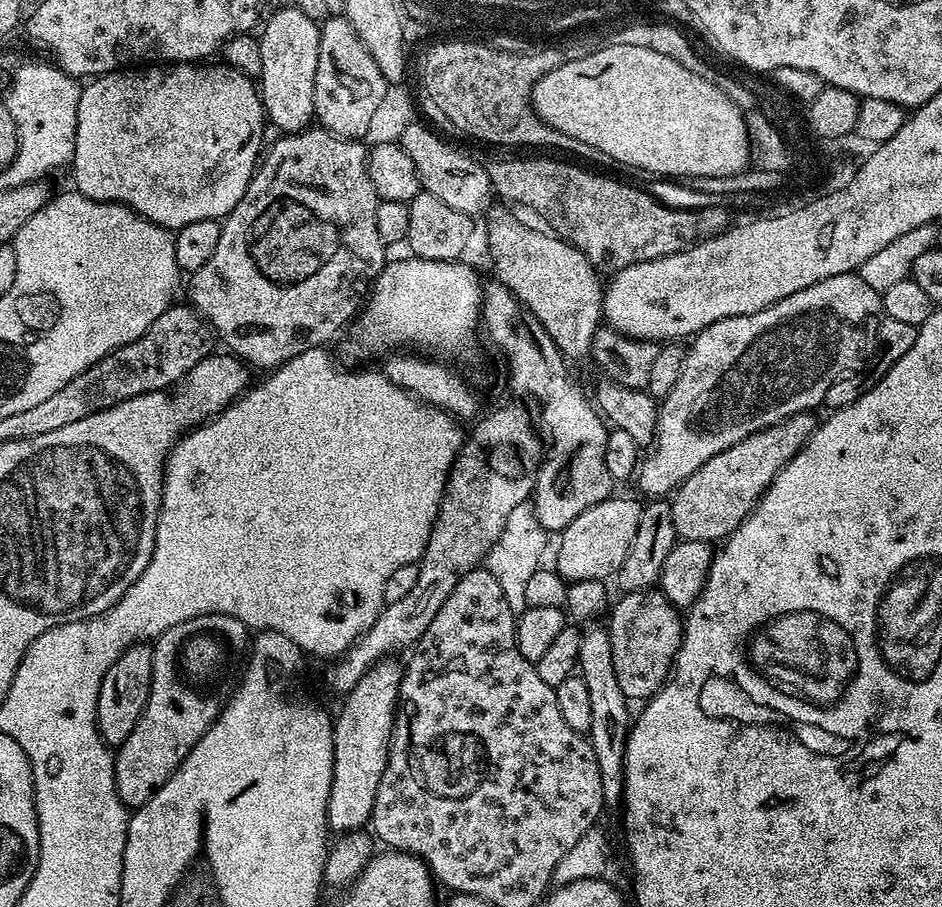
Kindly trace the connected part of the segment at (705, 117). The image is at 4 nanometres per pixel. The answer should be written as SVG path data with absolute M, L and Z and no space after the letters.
M610 45L604 49L596 49L576 61L568 61L557 68L550 68L538 83L532 88L531 106L544 119L549 128L558 130L561 137L573 136L580 144L589 144L597 148L604 156L625 164L628 168L641 168L644 172L653 172L656 178L684 178L682 176L732 176L743 173L750 164L749 124L745 113L740 107L720 89L714 82L706 82L706 78L698 78L694 70L690 70L687 63L666 58L658 50L646 50L646 46L618 46Z

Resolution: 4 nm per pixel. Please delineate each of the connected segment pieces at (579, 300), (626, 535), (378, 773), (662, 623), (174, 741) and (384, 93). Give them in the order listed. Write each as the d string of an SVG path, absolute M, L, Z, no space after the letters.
M495 208L486 216L488 252L496 267L495 277L516 295L526 311L542 322L546 334L550 334L565 358L572 361L589 355L596 330L602 324L604 308L604 288L597 269L567 240L560 239L543 227L531 228L514 213Z
M616 494L598 502L598 506L590 506L590 510L582 510L582 514L578 514L578 518L559 533L560 545L556 548L554 571L569 582L582 578L607 581L615 577L622 562L626 562L626 554L630 554L634 534L638 534L641 507L641 501L627 500Z
M385 658L373 664L366 674L343 697L344 705L340 713L334 716L334 770L332 771L332 789L328 799L328 826L333 833L343 834L363 829L372 819L374 802L378 794L378 782L388 765L388 747L392 744L392 728L396 724L396 705L400 699L401 665L396 665L392 658Z
M645 590L642 592L626 592L619 597L621 600L611 605L612 617L606 620L610 646L614 654L614 670L618 674L618 686L622 686L622 694L629 701L647 701L668 679L672 666L676 662L676 655L684 637L684 622L681 609L665 598L659 590Z
M226 614L195 616L186 622L178 622L178 626L170 626L170 630L155 637L148 701L134 730L130 730L130 738L126 738L126 742L118 745L114 752L116 789L125 808L135 810L142 807L167 782L170 774L174 774L174 770L184 761L186 754L190 754L198 738L206 734L234 691L234 681L238 676L236 659L239 656L240 659L247 657L249 651L250 630L241 620Z
M343 14L329 15L320 24L318 70L314 74L314 110L317 123L344 139L363 139L371 117L385 107L390 85L372 61L370 50L358 38L354 26Z

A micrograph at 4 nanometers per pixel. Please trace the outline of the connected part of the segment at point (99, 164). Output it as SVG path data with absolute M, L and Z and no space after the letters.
M216 62L117 70L85 83L70 163L75 191L91 200L124 204L169 230L190 222L219 221L232 212L261 159L266 117L257 85L236 68L212 63Z

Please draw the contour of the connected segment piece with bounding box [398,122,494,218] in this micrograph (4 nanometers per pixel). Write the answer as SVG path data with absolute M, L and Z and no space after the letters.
M421 122L412 123L400 136L400 147L410 154L410 160L420 175L421 189L434 198L442 198L446 206L454 206L454 210L462 210L462 214L476 218L478 214L487 213L494 200L492 180L488 177L488 169L479 164L472 156L464 152L455 152L444 140L439 140L426 125Z

